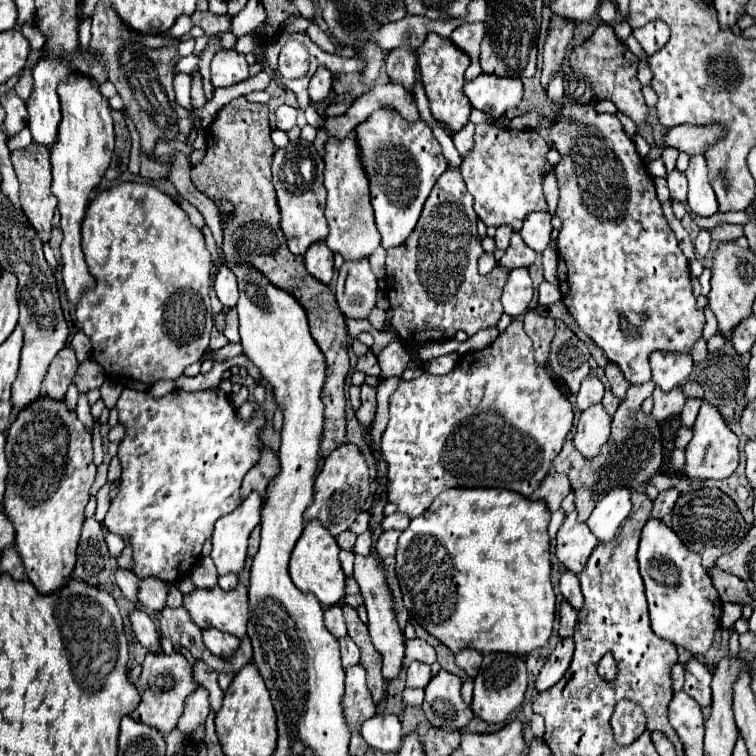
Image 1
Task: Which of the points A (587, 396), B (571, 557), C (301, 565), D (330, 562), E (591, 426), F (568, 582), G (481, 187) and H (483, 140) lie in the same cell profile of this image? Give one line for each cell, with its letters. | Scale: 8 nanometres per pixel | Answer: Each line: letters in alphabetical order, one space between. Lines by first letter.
A
B
C D
E
F
G H

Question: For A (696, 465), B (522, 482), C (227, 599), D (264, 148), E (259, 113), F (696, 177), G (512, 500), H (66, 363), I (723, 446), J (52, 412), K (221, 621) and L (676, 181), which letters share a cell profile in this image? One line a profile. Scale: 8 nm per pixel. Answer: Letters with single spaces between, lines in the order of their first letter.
A I
B
C K
D E
F
G
H
J
L

